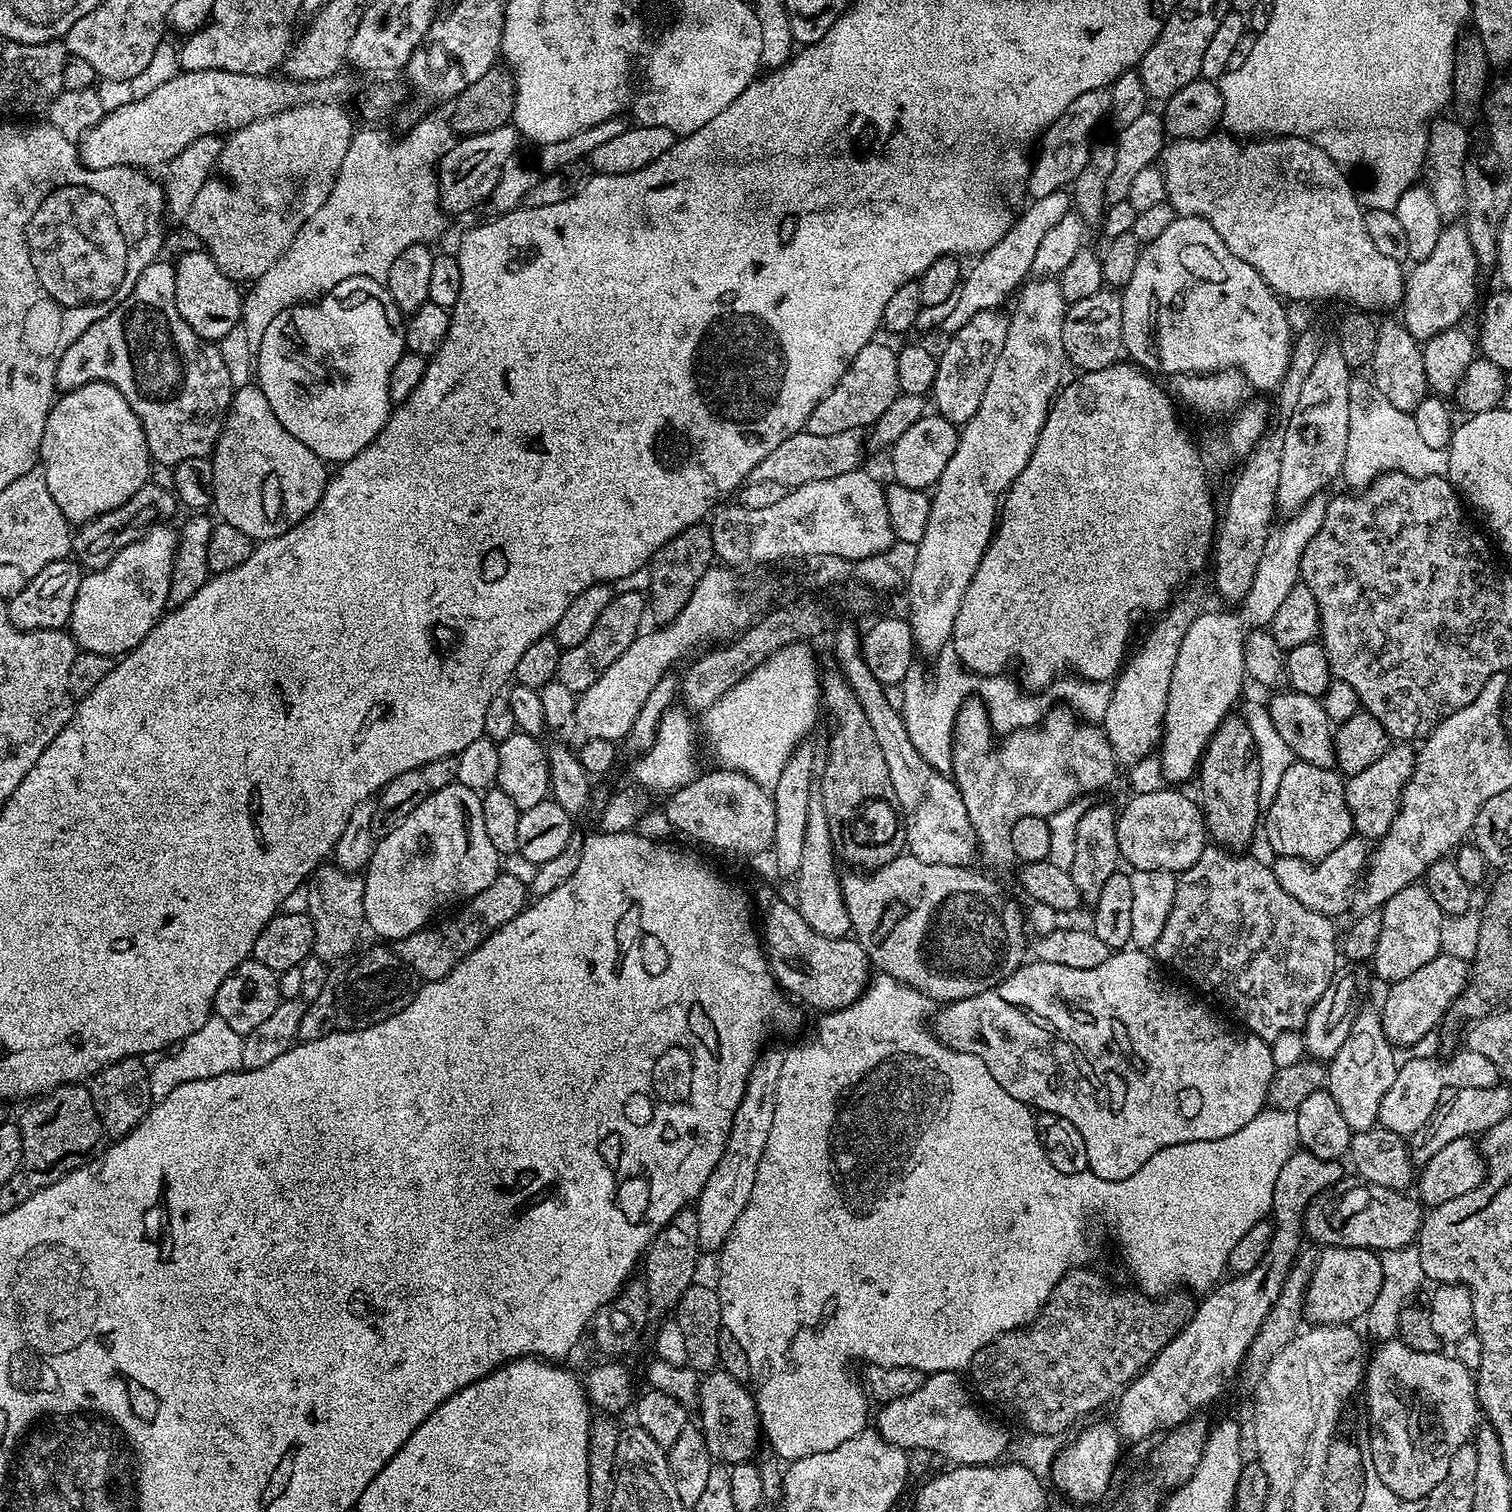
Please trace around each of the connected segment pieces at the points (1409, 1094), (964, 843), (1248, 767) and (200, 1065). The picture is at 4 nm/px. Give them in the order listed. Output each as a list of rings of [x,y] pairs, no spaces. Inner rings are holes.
[[[1460,1048],[1448,1060],[1438,1060],[1437,1057],[1409,1057],[1397,1067],[1394,1083],[1386,1092],[1379,1104],[1377,1123],[1392,1133],[1403,1137],[1419,1133],[1427,1127],[1443,1099],[1447,1090],[1458,1089],[1490,1089],[1497,1087],[1500,1080],[1499,1070],[1479,1052],[1467,1048]]]
[[[959,789],[948,796],[932,792],[932,796],[920,802],[915,810],[916,817],[913,818],[908,832],[906,828],[906,840],[908,836],[908,844],[912,847],[908,848],[915,859],[925,860],[927,864],[945,864],[955,868],[971,865],[971,860],[977,859],[974,827],[967,817],[966,806]]]
[[[1232,718],[1225,719],[1224,723],[1217,728],[1207,745],[1206,755],[1203,757],[1204,773],[1200,780],[1204,783],[1204,789],[1198,795],[1198,803],[1204,813],[1204,827],[1213,845],[1225,850],[1244,850],[1255,836],[1258,836],[1258,825],[1262,820],[1260,806],[1260,758],[1254,747],[1252,731],[1247,723],[1235,724]]]
[[[213,1014],[208,1017],[206,1022],[202,1022],[199,1030],[194,1030],[194,1034],[190,1034],[186,1039],[180,1041],[167,1054],[161,1055],[157,1059],[161,1060],[148,1068],[148,1085],[153,1101],[164,1100],[166,1094],[170,1094],[170,1090],[178,1090],[178,1086],[182,1086],[186,1082],[218,1078],[227,1072],[235,1072],[240,1068],[241,1058],[241,1033],[234,1031],[230,1022]]]

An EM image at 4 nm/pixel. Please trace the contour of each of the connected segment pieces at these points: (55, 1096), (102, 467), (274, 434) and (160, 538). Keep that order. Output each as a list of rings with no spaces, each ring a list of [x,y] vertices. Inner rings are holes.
[[[87,1087],[55,1088],[47,1096],[39,1097],[35,1104],[36,1108],[30,1109],[18,1120],[18,1127],[22,1134],[22,1174],[33,1189],[39,1190],[57,1184],[66,1174],[89,1163],[101,1147],[102,1133]]]
[[[87,384],[63,393],[53,403],[42,438],[40,460],[46,474],[46,486],[50,486],[54,502],[58,502],[58,510],[62,510],[73,525],[84,524],[122,507],[128,499],[131,501],[143,493],[140,491],[144,483],[147,485],[150,480],[150,437],[145,434],[130,402],[126,402],[114,385]]]
[[[252,386],[252,388],[237,387],[235,389],[232,405],[228,407],[228,414],[224,418],[224,428],[220,431],[219,438],[216,439],[216,446],[211,453],[210,459],[214,466],[214,490],[212,491],[214,508],[217,508],[217,510],[220,511],[219,519],[225,524],[229,524],[238,530],[242,530],[242,532],[253,540],[253,542],[269,540],[275,536],[286,534],[286,530],[290,530],[295,524],[305,520],[305,518],[318,506],[318,502],[322,498],[322,494],[326,490],[326,486],[330,479],[330,472],[327,472],[327,470],[324,469],[327,468],[325,461],[321,460],[320,457],[315,456],[301,440],[296,438],[294,434],[278,420],[274,410],[270,406],[270,402],[264,396],[263,392],[260,391],[259,387],[256,386]]]
[[[164,522],[151,525],[149,536],[125,543],[104,568],[89,571],[78,586],[70,621],[70,635],[83,651],[119,658],[134,650],[168,608],[172,559],[178,532]]]

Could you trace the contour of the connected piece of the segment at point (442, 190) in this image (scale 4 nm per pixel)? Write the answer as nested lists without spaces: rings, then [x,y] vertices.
[[[511,123],[502,125],[498,130],[490,130],[486,134],[457,139],[438,165],[438,195],[441,209],[448,214],[468,212],[471,208],[478,207],[483,200],[485,203],[491,197],[494,182],[498,182],[498,174],[502,174],[502,166],[506,166],[506,162],[517,155],[516,140],[518,141],[518,133]]]

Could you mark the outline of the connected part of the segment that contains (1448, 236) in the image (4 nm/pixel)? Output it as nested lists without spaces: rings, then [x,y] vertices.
[[[1463,226],[1445,227],[1441,231],[1430,258],[1419,261],[1404,281],[1402,323],[1404,329],[1418,342],[1428,340],[1447,328],[1457,327],[1468,310],[1476,288],[1478,257],[1471,248],[1467,230]]]

